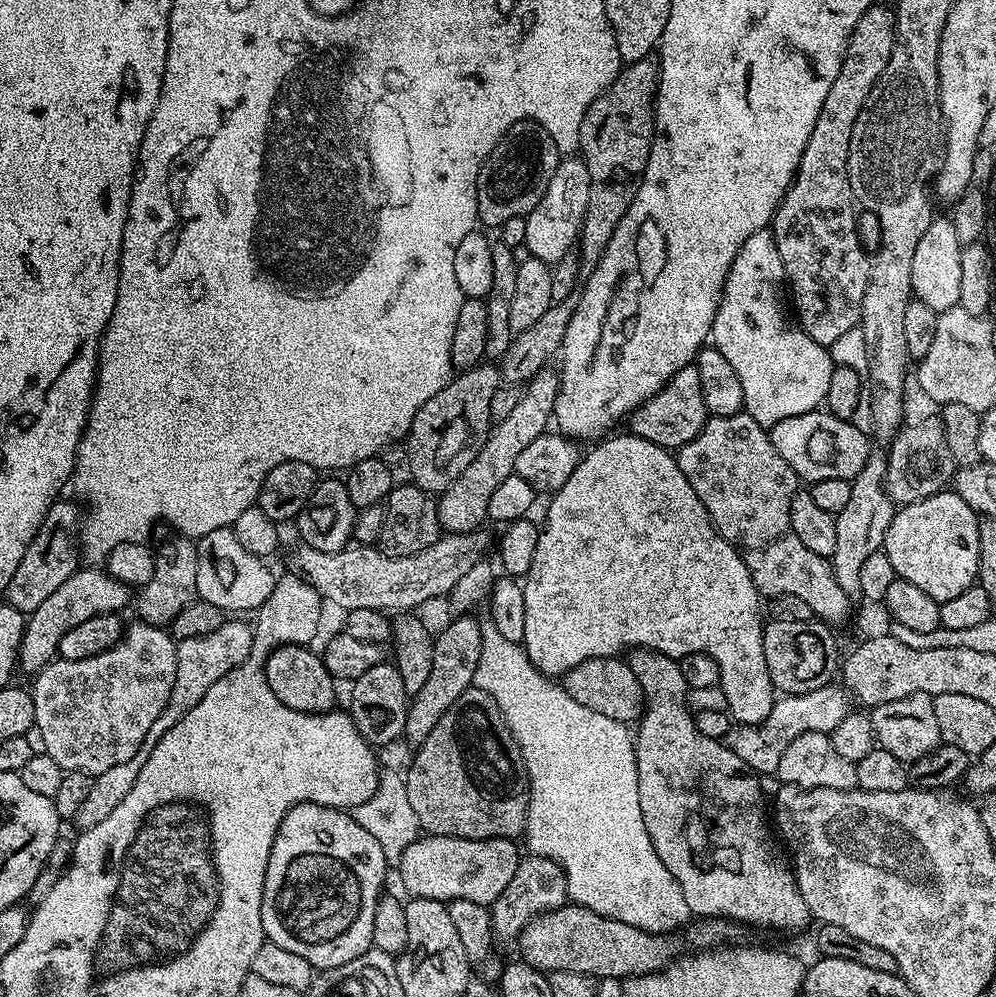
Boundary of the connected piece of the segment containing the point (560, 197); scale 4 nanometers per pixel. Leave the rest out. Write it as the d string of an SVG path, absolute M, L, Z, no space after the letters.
M561 159L558 170L554 170L554 178L550 178L550 186L546 186L542 202L538 202L538 206L534 206L534 210L526 217L524 245L529 248L530 256L551 266L569 255L577 247L580 238L586 202L590 202L590 170L586 170L583 159Z

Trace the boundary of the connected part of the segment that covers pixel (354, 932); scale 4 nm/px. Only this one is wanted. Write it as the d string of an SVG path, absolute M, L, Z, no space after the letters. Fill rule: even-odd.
M296 804L286 814L286 818L282 818L282 822L278 826L278 834L274 838L274 846L270 846L270 862L266 862L266 882L262 890L262 926L265 937L271 943L283 946L285 950L290 950L293 954L299 954L301 958L306 958L306 962L310 962L313 969L316 970L341 968L347 964L355 965L359 957L373 947L374 910L378 910L378 902L385 891L384 875L387 872L390 872L390 867L386 855L383 854L382 846L369 831L364 830L355 821L352 814L339 808L327 808L317 804Z

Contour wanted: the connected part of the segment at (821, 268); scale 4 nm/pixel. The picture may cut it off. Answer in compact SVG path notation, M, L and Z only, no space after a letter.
M873 6L866 10L866 14L862 14L862 18L858 18L858 26L854 26L854 34L850 34L850 42L846 46L842 70L838 78L834 78L834 86L830 86L830 94L826 94L826 102L822 102L822 110L818 110L814 134L810 134L810 142L806 142L806 150L802 150L792 187L786 190L782 202L772 215L770 231L778 246L778 254L782 257L786 288L792 291L792 304L800 319L797 320L799 327L810 338L814 338L814 342L825 346L831 346L837 338L846 334L846 330L859 325L862 298L866 294L868 279L872 276L872 261L869 253L864 253L860 236L856 233L858 205L852 199L848 177L850 134L854 134L854 122L858 122L858 114L866 98L870 98L870 90L876 88L880 75L886 70L895 45L896 13L891 7Z

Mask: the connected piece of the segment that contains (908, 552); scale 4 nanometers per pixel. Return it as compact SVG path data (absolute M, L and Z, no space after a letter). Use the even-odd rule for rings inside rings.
M954 490L936 492L930 498L919 500L916 504L905 504L893 515L890 526L886 530L886 538L882 551L890 558L890 566L894 566L897 577L906 582L914 582L921 590L926 590L930 598L938 603L962 594L971 584L977 583L978 574L978 530L980 520L978 514Z

